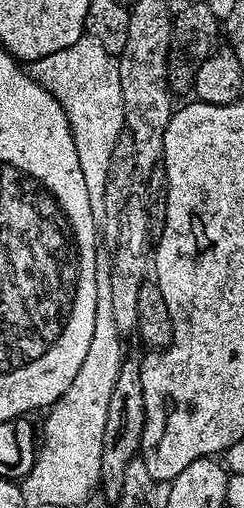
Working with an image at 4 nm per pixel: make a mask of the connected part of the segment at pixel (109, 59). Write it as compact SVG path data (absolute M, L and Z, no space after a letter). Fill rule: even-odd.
M85 35L77 39L77 43L61 51L53 51L53 55L30 62L25 72L61 103L77 147L81 176L89 190L89 207L95 218L101 219L105 215L105 179L109 179L109 158L113 156L117 139L125 132L125 107L116 54L105 51L95 37Z

